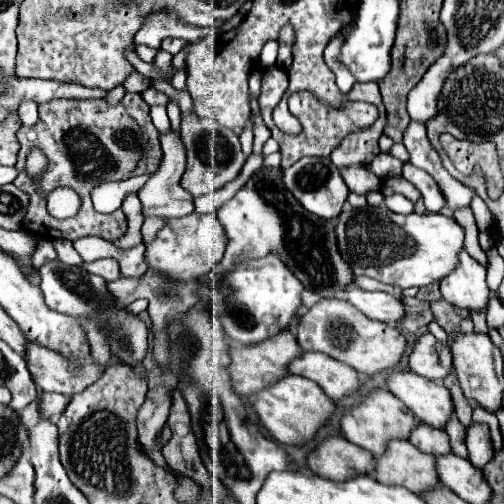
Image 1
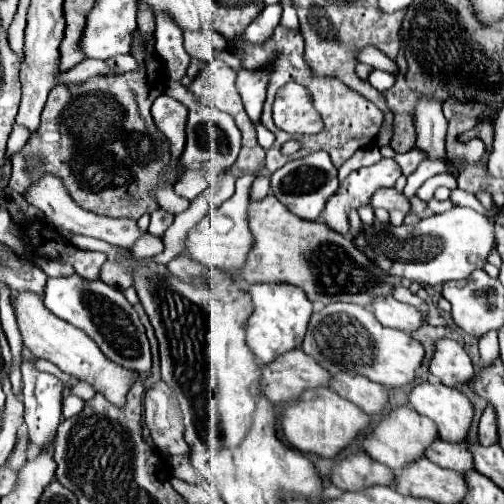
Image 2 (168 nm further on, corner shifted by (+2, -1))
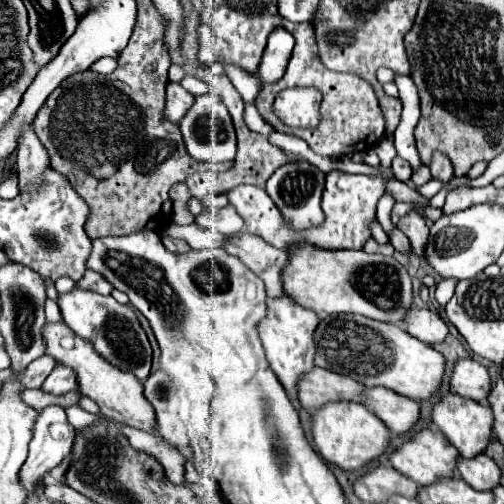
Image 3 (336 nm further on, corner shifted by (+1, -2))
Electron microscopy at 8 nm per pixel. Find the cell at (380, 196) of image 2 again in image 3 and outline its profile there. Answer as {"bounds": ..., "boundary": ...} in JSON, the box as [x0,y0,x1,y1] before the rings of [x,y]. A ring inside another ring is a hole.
{"bounds":[397,212,429,258],"boundary":[[[411,212],[407,216],[403,216],[399,222],[397,222],[397,228],[403,230],[407,234],[407,238],[411,240],[411,246],[413,246],[413,252],[419,256],[419,258],[425,258],[425,246],[427,246],[427,240],[429,240],[429,228],[425,226],[425,220],[419,212]]]}

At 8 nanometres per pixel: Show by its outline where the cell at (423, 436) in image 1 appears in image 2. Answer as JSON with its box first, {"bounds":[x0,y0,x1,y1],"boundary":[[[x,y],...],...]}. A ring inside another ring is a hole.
{"bounds":[424,439,474,473],"boundary":[[[436,439],[430,447],[426,447],[424,455],[432,463],[458,471],[458,473],[464,473],[466,469],[474,469],[474,463],[470,461],[470,453],[468,453],[466,445],[462,445],[462,443],[448,443],[448,441]]]}

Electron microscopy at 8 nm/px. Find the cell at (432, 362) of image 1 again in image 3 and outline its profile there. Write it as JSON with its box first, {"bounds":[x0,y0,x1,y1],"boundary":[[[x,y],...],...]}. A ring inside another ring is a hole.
{"bounds":[451,360,491,402],"boundary":[[[459,360],[453,370],[451,388],[463,398],[481,402],[491,392],[491,376],[487,368],[475,360]]]}

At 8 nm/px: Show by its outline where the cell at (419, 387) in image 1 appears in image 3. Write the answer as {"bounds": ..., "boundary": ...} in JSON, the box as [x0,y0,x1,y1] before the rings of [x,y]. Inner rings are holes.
{"bounds":[433,394,495,458],"boundary":[[[449,394],[441,398],[441,402],[433,408],[433,422],[447,436],[447,440],[461,452],[463,458],[475,458],[487,450],[487,446],[495,438],[493,420],[493,410],[487,404],[463,398],[459,394]]]}

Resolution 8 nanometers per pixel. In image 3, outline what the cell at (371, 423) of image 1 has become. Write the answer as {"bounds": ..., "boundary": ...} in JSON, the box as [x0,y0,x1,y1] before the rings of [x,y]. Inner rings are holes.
{"bounds":[391,428,459,486],"boundary":[[[425,428],[413,440],[405,442],[401,448],[397,448],[391,454],[391,464],[395,470],[415,480],[419,486],[429,486],[441,478],[453,478],[457,470],[457,458],[459,458],[459,450],[439,430]]]}

